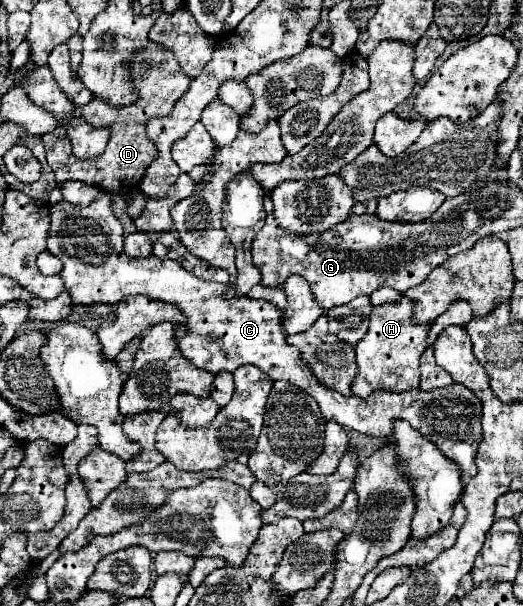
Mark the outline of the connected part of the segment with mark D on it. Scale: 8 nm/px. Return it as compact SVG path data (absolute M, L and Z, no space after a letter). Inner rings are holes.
M150 41L146 49L134 55L134 61L130 63L130 71L132 71L132 83L140 95L136 103L128 107L110 107L108 103L94 99L88 105L78 107L78 117L82 117L84 121L90 121L90 125L94 127L106 125L110 129L110 141L102 157L90 157L90 159L74 157L70 139L62 123L56 127L54 133L42 135L42 141L46 147L46 159L52 171L56 173L58 183L64 183L68 179L82 181L86 185L96 185L106 193L118 193L118 195L128 195L140 187L140 181L148 165L158 157L158 147L148 137L146 123L152 117L164 117L174 109L176 101L188 91L190 77L182 73L182 69L178 67L178 61L168 49L164 49L162 45L150 43Z

